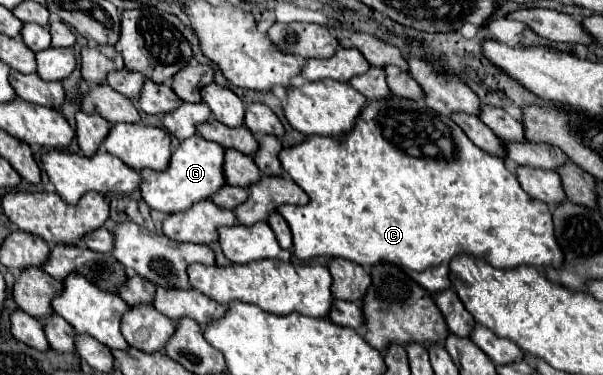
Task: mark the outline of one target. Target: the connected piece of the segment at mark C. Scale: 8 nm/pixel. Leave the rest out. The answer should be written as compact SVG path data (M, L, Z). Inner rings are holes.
M395 94L369 100L347 134L333 138L307 136L301 144L283 148L279 162L309 196L305 206L277 206L277 212L291 228L295 258L299 260L307 262L317 256L339 256L363 268L371 268L377 262L395 262L431 294L451 286L445 256L457 256L459 252L485 256L495 268L521 264L557 266L557 262L561 262L561 248L551 228L549 206L521 190L503 158L485 154L473 146L449 116L429 110L423 102Z

